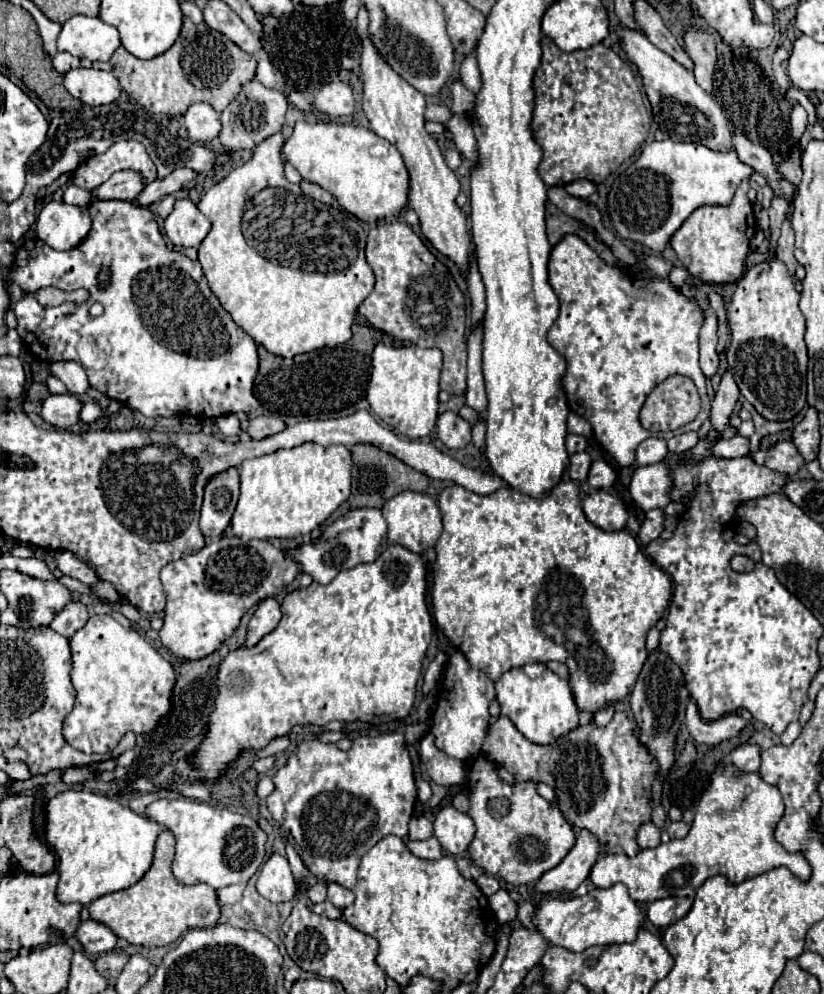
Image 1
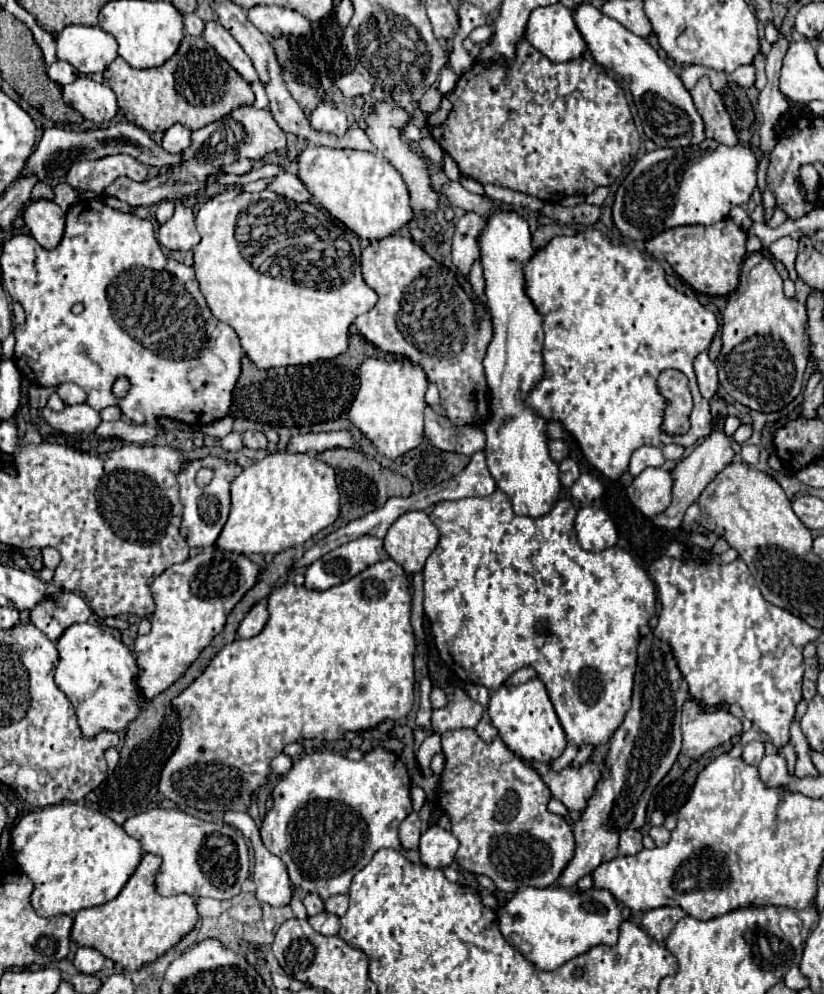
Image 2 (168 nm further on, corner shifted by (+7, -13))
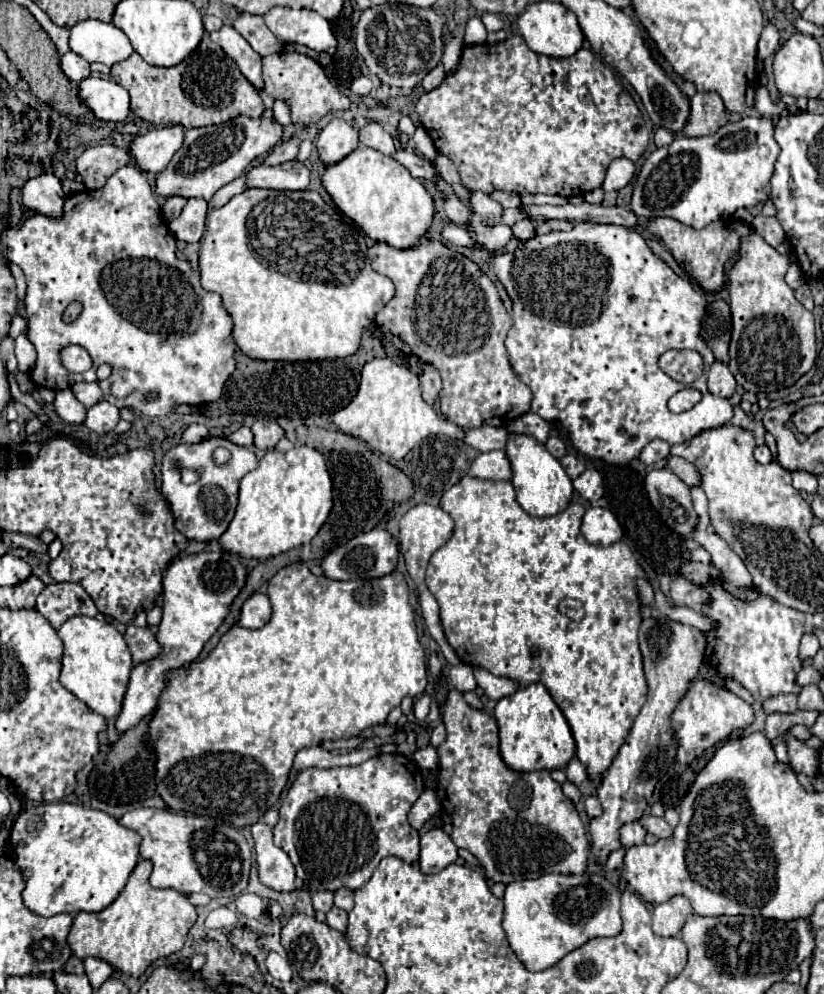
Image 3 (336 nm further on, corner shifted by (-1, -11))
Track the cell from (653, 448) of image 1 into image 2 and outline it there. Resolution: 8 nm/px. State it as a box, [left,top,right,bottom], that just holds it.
[629,445,665,477]

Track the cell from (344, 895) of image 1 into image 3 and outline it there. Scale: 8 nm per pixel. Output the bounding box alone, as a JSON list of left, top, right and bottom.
[335,889,353,911]

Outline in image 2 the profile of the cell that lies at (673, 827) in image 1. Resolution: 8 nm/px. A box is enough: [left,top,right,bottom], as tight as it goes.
[649,825,671,847]

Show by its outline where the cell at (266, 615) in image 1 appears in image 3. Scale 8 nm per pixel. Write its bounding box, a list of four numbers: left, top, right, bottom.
[239,593,271,629]

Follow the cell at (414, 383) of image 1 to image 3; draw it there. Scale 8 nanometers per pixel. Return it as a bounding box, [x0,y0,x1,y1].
[329,357,465,459]

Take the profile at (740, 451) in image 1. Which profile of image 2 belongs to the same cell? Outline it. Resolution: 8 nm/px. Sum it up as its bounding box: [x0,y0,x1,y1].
[741,445,759,465]

